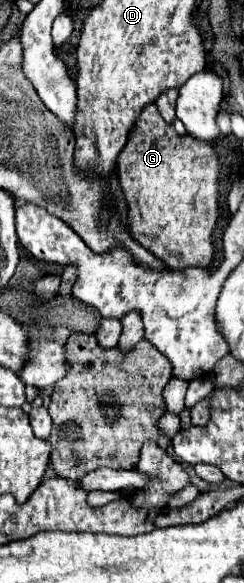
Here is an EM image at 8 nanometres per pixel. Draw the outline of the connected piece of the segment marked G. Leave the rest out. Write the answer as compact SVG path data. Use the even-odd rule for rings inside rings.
M149 104L141 112L141 122L135 126L149 126L149 134L135 132L117 158L119 184L127 200L127 228L131 238L159 258L167 268L183 266L209 266L213 260L211 234L219 215L219 156L207 142L199 142L191 136L179 136L171 124L167 124L155 104Z

